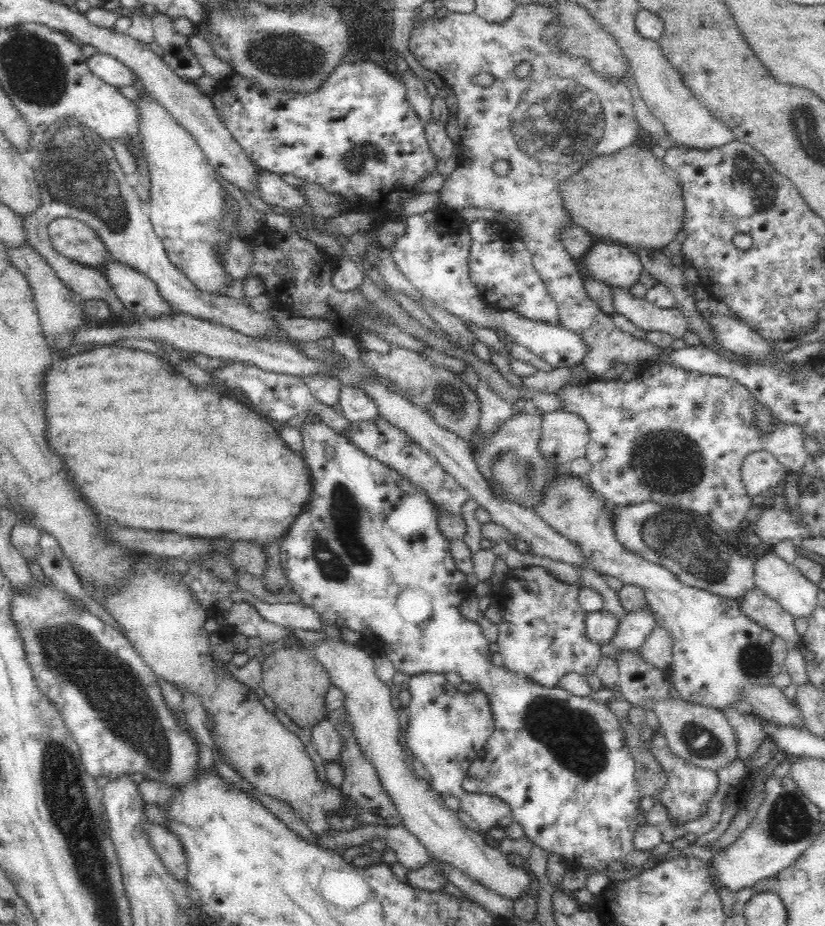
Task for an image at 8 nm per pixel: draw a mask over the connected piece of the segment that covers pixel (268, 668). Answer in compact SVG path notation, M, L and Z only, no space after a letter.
M292 646L278 648L267 654L262 664L260 692L270 696L275 706L283 710L292 722L302 728L311 728L319 720L328 718L323 706L323 698L331 687L328 671L313 657L307 646Z

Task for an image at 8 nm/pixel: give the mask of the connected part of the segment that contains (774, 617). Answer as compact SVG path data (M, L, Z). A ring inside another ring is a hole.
M756 586L737 601L745 616L783 638L789 648L796 649L801 638L794 627L795 619L778 602Z

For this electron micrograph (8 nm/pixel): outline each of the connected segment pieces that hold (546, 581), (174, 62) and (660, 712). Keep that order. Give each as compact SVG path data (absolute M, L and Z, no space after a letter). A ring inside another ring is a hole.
M531 565L510 569L503 588L508 596L504 596L504 610L500 613L502 620L497 623L499 628L497 643L499 653L504 659L504 667L528 676L529 679L546 688L556 686L560 678L570 672L585 677L596 672L596 666L601 658L600 645L588 638L585 627L587 612L578 602L580 586L558 580L542 566Z
M156 12L151 15L151 21L154 40L162 47L162 60L174 71L174 74L195 83L200 76L207 74L188 46L189 36L180 35L173 29L174 18Z
M668 696L652 700L652 710L659 719L661 732L665 734L669 749L688 763L716 773L737 759L737 735L722 711Z

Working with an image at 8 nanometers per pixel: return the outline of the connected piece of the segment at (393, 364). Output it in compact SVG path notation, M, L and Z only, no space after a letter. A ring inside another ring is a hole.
M392 346L388 354L377 354L363 349L360 349L359 354L364 365L374 369L379 376L390 379L404 398L428 411L439 426L466 439L468 444L473 441L473 437L479 432L479 396L464 382L463 375L434 365L422 354L395 346Z

